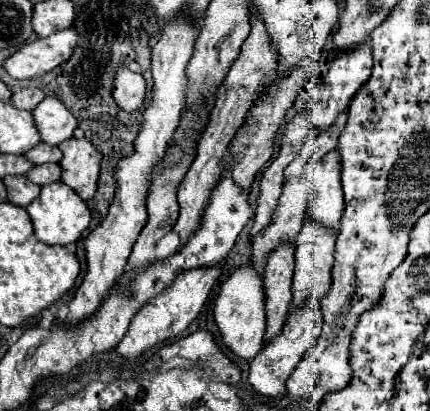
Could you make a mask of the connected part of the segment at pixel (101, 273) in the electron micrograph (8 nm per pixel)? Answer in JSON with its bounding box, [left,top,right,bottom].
[65,21,199,327]

